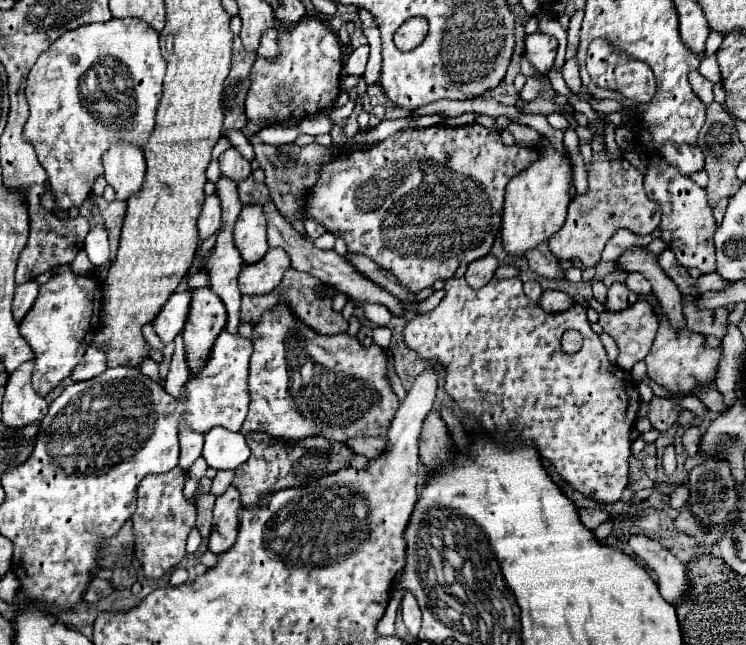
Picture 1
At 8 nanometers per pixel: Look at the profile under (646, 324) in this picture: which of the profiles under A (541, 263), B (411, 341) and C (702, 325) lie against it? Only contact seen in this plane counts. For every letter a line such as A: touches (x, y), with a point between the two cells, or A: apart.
A: apart
B: touches (621, 368)
C: apart

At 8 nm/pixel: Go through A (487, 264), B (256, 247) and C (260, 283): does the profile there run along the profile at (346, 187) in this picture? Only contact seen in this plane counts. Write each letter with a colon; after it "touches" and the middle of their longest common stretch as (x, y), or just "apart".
A: touches (478, 257)
B: apart
C: apart

